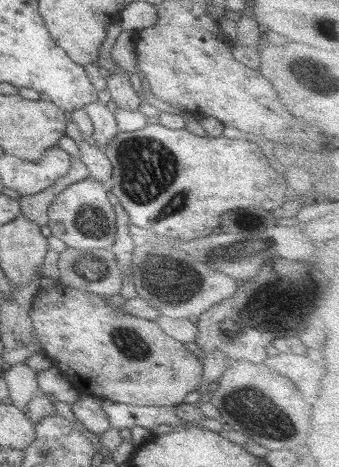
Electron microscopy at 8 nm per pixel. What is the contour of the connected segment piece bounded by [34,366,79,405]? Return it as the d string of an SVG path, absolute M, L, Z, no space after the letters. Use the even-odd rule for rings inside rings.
M55 366L45 370L34 371L39 393L50 395L54 400L71 405L79 392L71 386L67 377L62 376Z

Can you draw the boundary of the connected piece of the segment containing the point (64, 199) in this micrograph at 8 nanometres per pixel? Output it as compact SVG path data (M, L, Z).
M91 176L73 182L55 196L49 205L48 224L50 234L75 250L110 248L116 235L116 214L102 183Z

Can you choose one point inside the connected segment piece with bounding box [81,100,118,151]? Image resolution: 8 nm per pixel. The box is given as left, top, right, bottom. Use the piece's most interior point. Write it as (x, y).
(104, 126)

